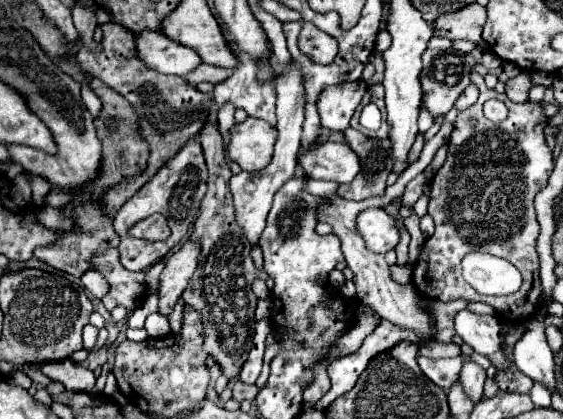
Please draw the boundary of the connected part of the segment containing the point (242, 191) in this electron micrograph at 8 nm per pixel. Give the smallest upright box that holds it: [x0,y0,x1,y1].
[230,63,304,245]

